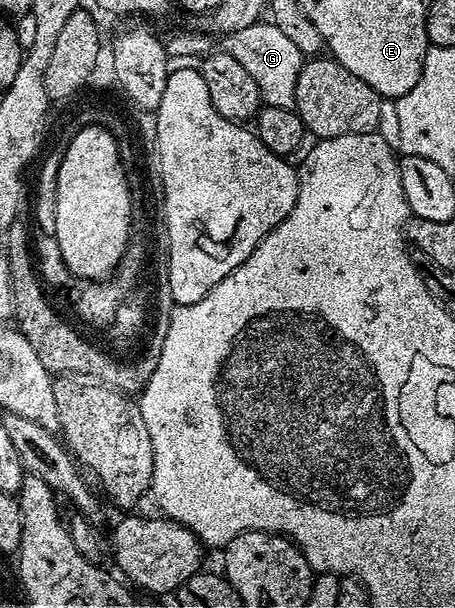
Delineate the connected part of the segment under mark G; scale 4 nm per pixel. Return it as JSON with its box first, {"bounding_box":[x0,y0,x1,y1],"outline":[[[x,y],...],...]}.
{"bounding_box":[221,21,304,110],"outline":[[[261,21],[254,26],[247,26],[246,29],[225,36],[221,43],[221,50],[227,55],[232,55],[254,79],[255,84],[258,85],[261,102],[265,106],[288,110],[295,106],[294,86],[297,85],[304,56],[278,27],[271,22]]]}

